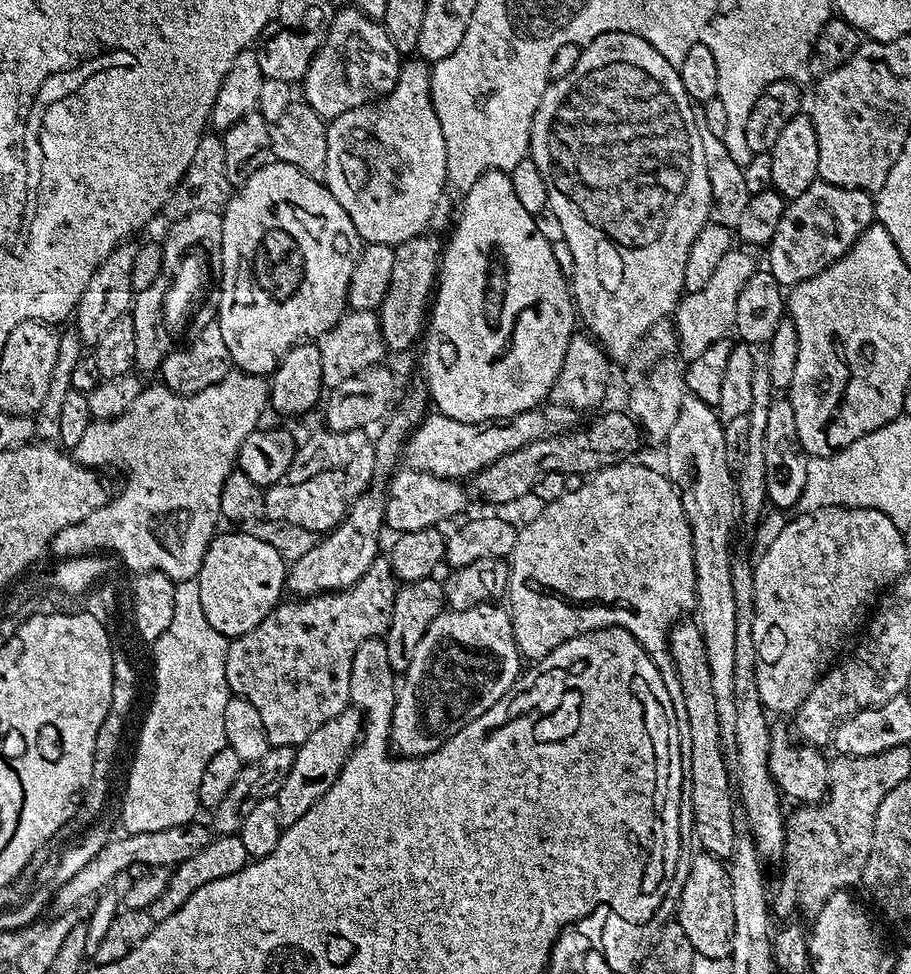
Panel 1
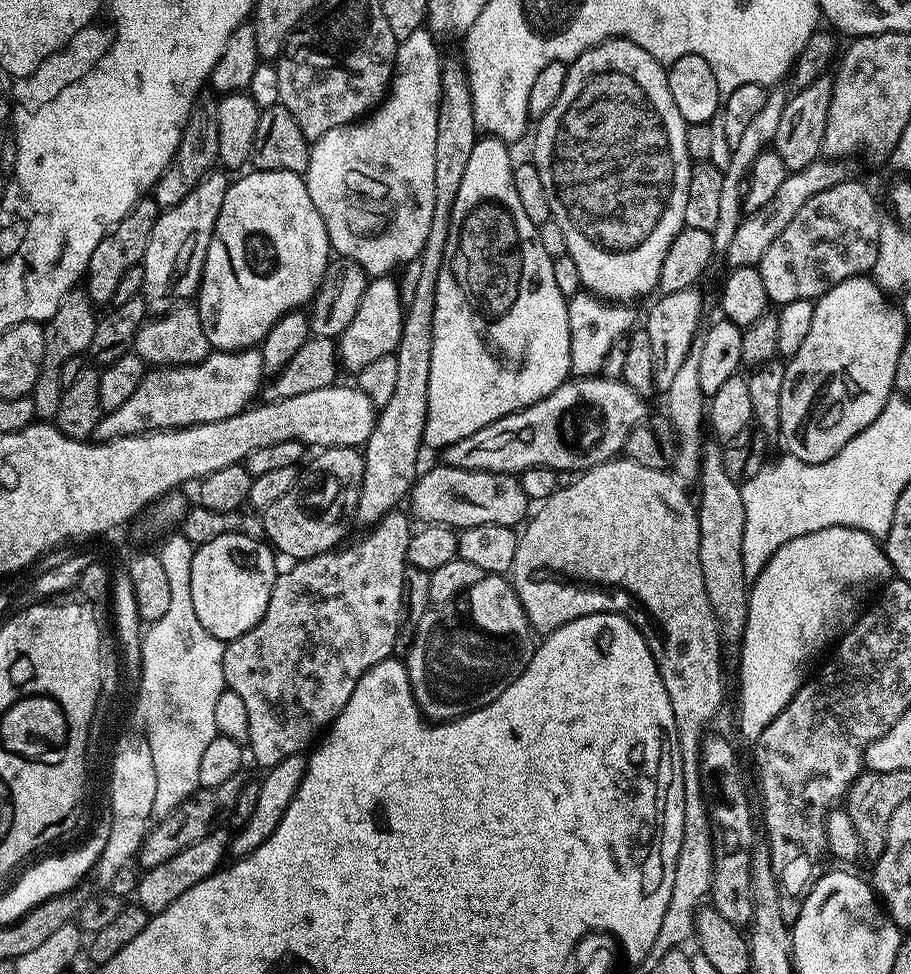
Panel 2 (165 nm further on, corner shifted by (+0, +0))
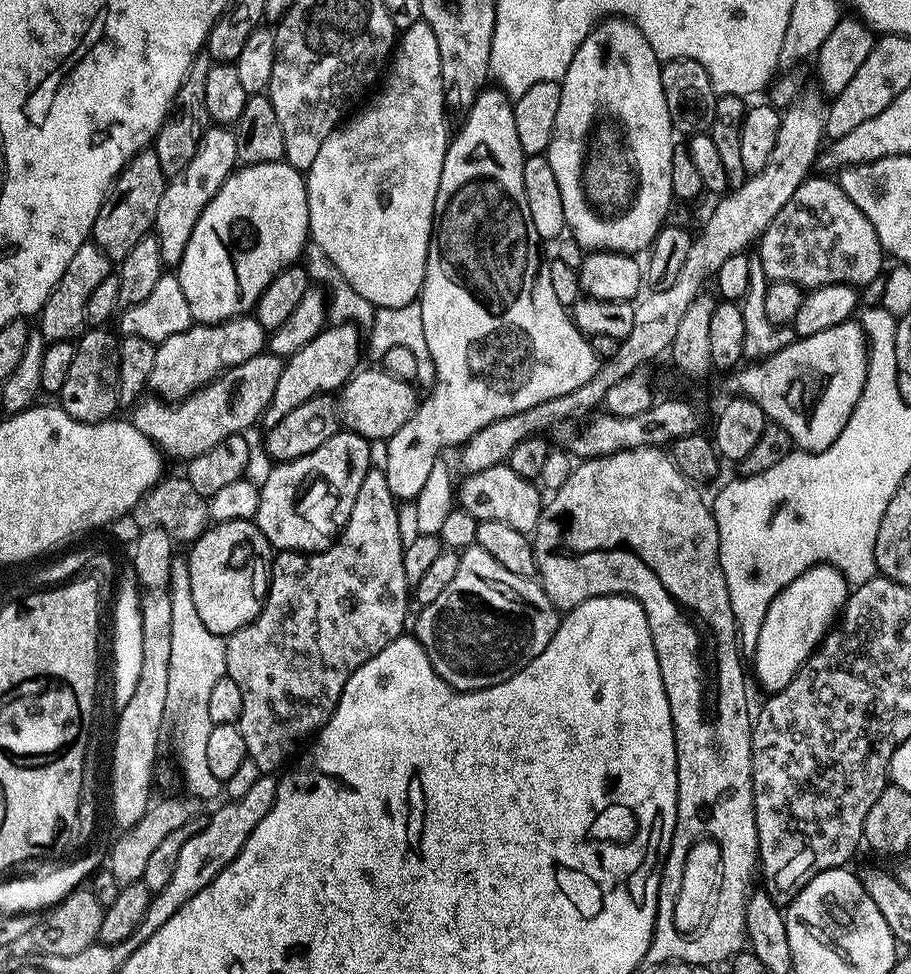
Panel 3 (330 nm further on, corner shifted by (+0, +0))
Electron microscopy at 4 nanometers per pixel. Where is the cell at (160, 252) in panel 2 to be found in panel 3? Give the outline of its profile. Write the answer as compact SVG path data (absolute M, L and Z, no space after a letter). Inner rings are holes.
M209 126L204 131L194 158L190 158L190 166L186 166L182 174L171 177L165 183L162 199L158 202L154 234L160 240L161 258L165 265L179 265L186 250L186 242L190 242L190 234L194 234L198 218L202 218L202 210L210 206L214 194L222 190L226 178L230 178L237 167L238 142L235 131L228 126Z

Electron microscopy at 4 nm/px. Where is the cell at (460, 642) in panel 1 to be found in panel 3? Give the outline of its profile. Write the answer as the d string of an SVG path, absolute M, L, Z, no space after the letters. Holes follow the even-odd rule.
M475 546L463 549L460 552L458 574L454 574L454 578L450 581L450 586L446 586L446 590L442 590L442 595L435 602L423 605L419 611L420 617L417 618L416 629L414 629L416 639L419 640L421 646L426 650L426 654L430 658L430 662L434 666L436 673L451 688L457 688L460 692L477 692L483 688L498 686L498 682L506 682L506 678L510 678L514 674L521 672L526 666L530 666L530 662L534 662L534 658L538 658L538 654L542 654L542 650L546 650L546 646L550 646L550 638L554 638L554 634L558 630L562 619L555 602L544 593L543 586L535 579L519 576L518 574L510 574L510 570L506 570L506 566L501 566L499 562L494 562L492 555L486 554L486 550Z

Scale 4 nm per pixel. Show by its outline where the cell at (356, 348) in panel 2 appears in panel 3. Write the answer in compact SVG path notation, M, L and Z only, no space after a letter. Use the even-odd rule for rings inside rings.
M335 324L325 327L312 341L287 357L282 374L274 386L274 398L270 398L270 406L263 414L263 427L273 428L275 424L282 422L282 418L286 418L286 414L290 414L290 410L294 410L294 406L302 406L302 402L310 398L343 389L362 364L360 363L360 352L362 356L360 332L361 329L354 324Z

